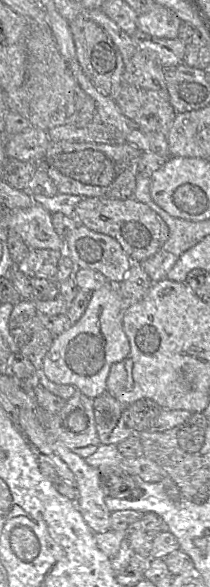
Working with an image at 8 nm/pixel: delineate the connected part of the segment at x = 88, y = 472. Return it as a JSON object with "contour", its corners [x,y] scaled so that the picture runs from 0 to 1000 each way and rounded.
{"contour":[[[286,751],[248,753],[248,768],[329,796],[362,816],[371,848],[357,853],[400,888],[443,908],[524,901],[524,877],[500,859],[514,833],[476,818],[462,797],[414,790],[405,782],[319,765]]]}

